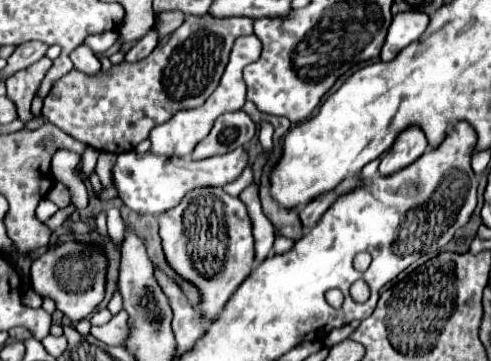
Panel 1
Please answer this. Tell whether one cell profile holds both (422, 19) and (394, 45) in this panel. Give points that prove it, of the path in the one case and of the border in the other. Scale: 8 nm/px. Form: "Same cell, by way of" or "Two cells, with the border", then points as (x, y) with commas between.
Same cell, by way of (414, 30)

